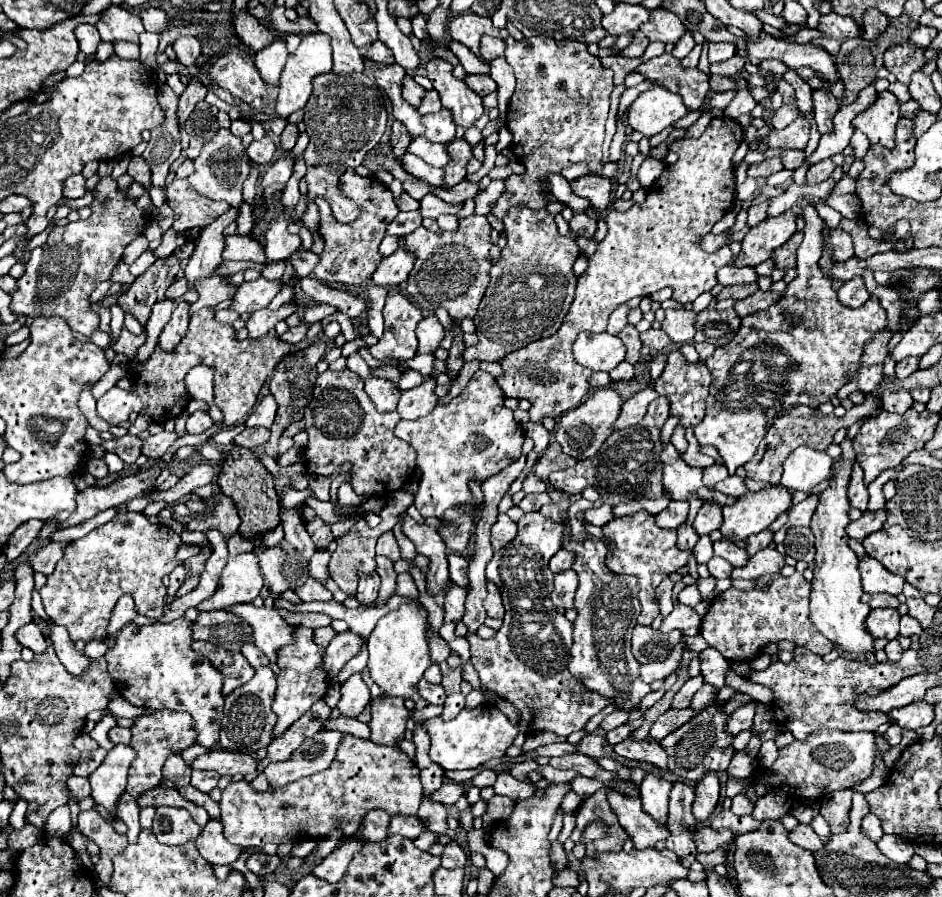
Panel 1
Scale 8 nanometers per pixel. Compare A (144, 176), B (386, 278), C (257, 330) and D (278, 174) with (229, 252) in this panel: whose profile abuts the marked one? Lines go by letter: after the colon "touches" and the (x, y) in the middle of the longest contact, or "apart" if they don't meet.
A: apart
B: apart
C: apart
D: apart

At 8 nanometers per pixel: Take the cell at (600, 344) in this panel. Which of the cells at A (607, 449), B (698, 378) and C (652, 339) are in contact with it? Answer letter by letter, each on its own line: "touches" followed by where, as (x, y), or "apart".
A: apart
B: apart
C: apart

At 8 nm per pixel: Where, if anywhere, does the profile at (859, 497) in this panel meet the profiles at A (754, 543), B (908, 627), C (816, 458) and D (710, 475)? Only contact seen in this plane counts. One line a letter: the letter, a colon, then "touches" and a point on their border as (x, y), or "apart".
A: apart
B: apart
C: apart
D: apart

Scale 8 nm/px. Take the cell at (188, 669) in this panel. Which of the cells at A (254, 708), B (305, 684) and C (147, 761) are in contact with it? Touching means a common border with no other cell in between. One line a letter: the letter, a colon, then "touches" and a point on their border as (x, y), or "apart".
A: touches (221, 720)
B: apart
C: touches (182, 711)

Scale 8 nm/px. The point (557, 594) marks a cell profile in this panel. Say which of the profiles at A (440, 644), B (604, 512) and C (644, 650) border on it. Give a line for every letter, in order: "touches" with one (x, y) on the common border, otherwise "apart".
A: apart
B: apart
C: apart

